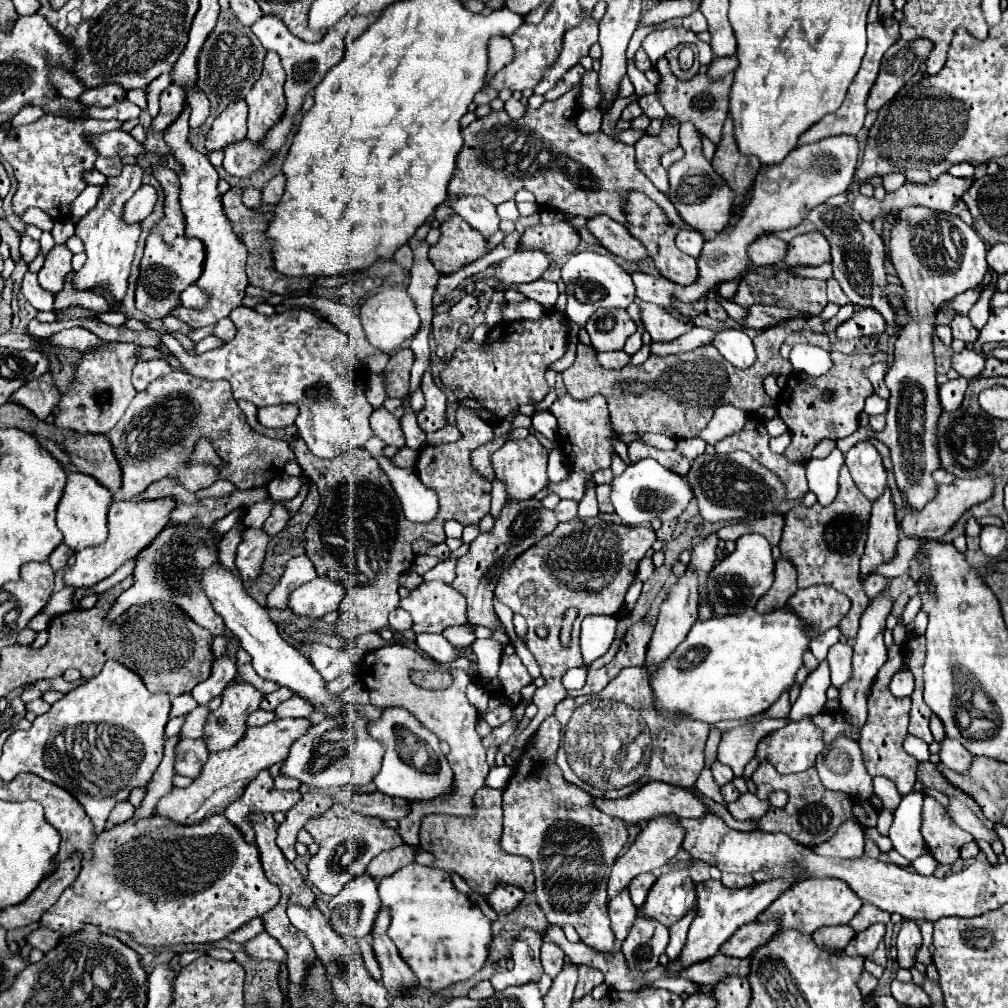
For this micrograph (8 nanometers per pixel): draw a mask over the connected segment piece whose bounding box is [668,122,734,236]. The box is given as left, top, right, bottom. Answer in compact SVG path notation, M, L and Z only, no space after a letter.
M682 122L680 124L680 146L684 148L686 154L668 168L668 176L670 176L668 198L672 200L672 204L674 204L676 212L680 214L680 218L692 230L696 230L704 236L718 234L730 222L734 192L724 184L724 180L716 174L712 164L702 156L698 130L696 130L696 126L692 126L692 122Z

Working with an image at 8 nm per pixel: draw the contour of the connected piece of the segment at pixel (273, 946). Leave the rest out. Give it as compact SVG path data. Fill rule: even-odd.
M260 932L258 936L254 936L252 940L248 940L244 944L244 950L255 960L269 959L280 962L280 966L282 966L282 989L283 993L287 995L288 970L286 970L286 958L284 958L280 944L270 934Z

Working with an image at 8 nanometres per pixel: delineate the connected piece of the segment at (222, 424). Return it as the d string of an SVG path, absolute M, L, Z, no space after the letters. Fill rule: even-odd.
M170 372L152 382L144 392L138 392L120 422L108 432L108 440L122 470L122 486L114 492L114 502L132 500L162 478L174 478L190 492L208 488L216 480L230 480L240 490L266 486L284 472L286 462L294 460L288 442L256 434L246 424L226 380L210 382L184 372ZM200 438L212 442L216 454L222 458L220 468L188 462Z

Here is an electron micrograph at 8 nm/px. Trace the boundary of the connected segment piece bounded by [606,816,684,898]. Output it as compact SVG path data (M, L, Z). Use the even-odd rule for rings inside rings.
M658 816L658 818L650 820L646 824L646 828L642 828L642 832L638 834L636 842L616 860L616 864L610 872L610 878L608 878L608 886L606 886L608 898L614 898L624 888L628 888L632 878L636 878L640 872L652 872L652 870L664 866L668 860L672 860L682 846L682 838L684 838L684 830L678 826L678 820L674 816Z

